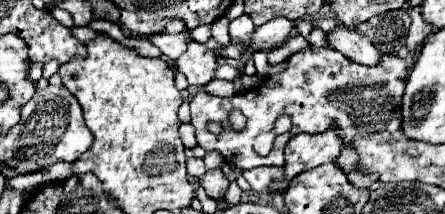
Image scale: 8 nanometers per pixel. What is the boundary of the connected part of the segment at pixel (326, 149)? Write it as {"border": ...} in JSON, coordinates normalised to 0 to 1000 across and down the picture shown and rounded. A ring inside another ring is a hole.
{"border":[[[735,598],[735,617],[712,626],[672,626],[649,654],[640,682],[640,832],[636,850],[609,860],[609,897],[631,897],[645,860],[685,794],[708,776],[753,757],[771,692],[771,645],[757,598]]]}

